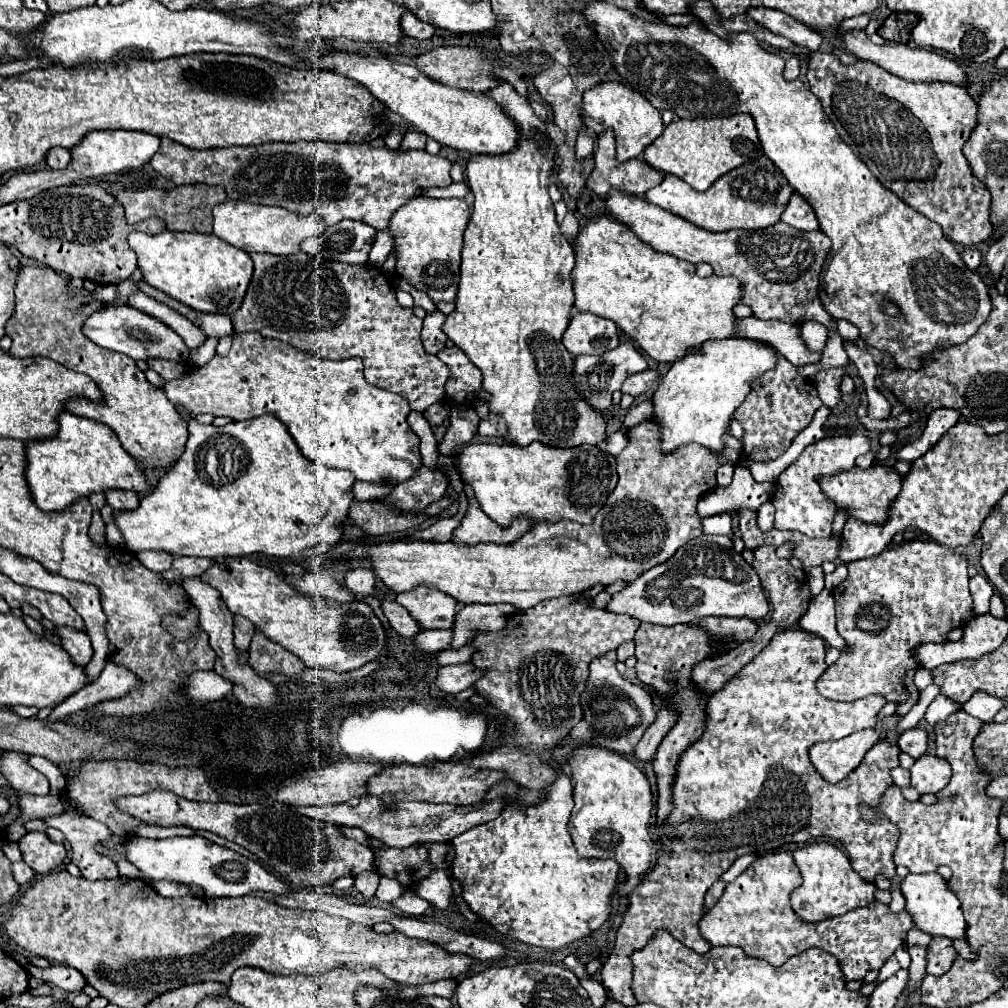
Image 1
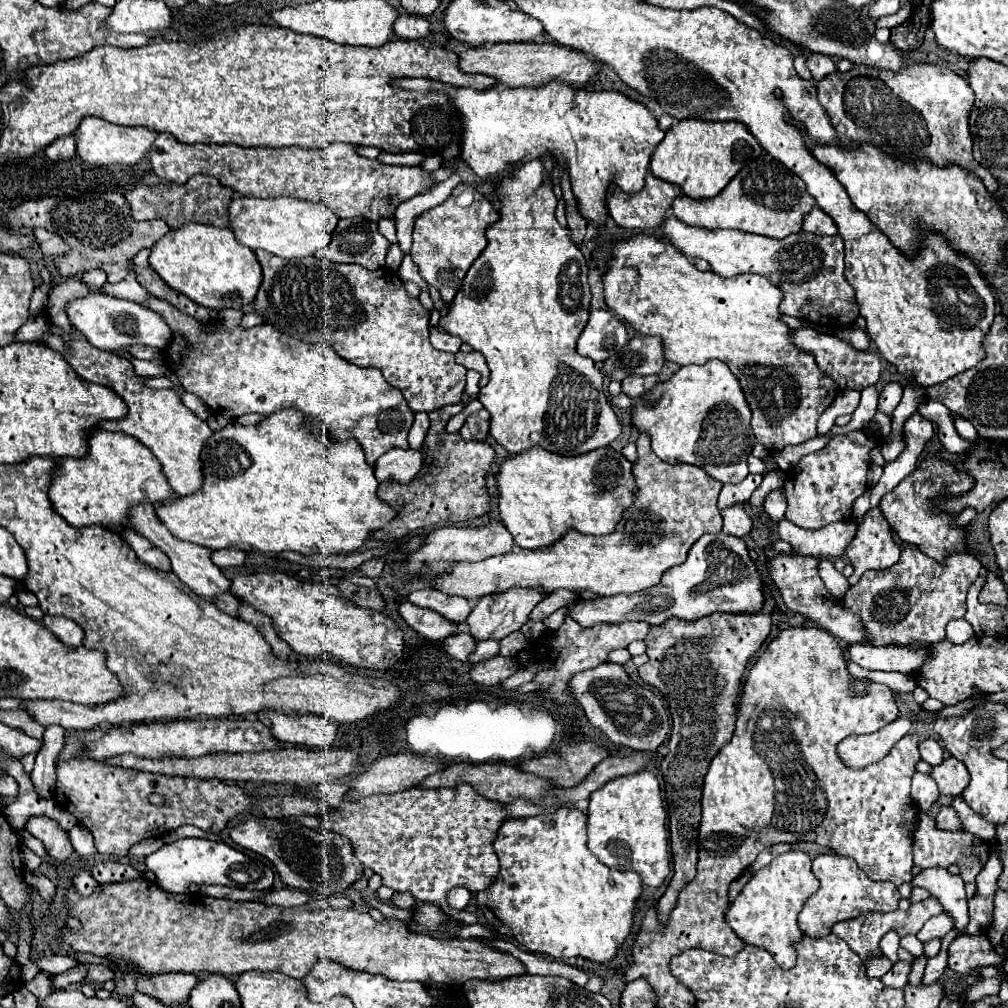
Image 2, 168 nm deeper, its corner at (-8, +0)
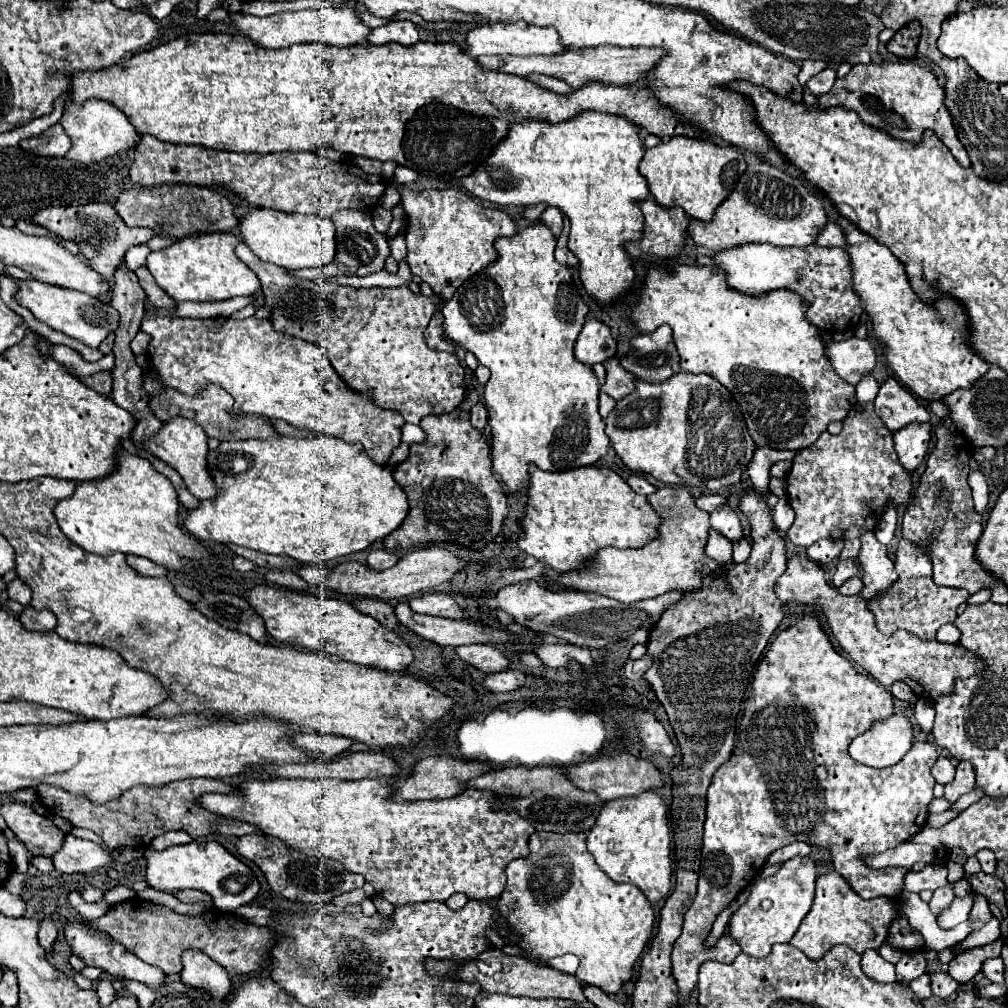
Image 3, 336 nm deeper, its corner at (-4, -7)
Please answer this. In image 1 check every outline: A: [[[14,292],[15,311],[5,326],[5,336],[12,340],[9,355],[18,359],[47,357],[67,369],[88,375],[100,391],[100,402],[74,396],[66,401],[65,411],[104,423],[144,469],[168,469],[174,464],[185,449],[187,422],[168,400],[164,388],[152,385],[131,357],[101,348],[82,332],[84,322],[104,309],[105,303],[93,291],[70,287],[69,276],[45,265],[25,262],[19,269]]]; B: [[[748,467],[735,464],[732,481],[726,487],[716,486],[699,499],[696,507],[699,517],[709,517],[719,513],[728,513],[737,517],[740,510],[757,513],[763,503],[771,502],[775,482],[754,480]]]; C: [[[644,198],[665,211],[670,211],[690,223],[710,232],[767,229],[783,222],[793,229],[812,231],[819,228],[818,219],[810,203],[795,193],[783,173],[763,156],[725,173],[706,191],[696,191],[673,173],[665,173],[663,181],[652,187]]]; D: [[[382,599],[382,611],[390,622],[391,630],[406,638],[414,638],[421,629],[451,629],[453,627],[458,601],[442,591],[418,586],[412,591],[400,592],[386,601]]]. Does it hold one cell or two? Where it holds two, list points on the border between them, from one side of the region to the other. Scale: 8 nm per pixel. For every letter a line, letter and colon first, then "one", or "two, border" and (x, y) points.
A: one
B: one
C: two, border (794, 192), (780, 213), (779, 221)
D: two, border (393, 599), (407, 611), (421, 628)

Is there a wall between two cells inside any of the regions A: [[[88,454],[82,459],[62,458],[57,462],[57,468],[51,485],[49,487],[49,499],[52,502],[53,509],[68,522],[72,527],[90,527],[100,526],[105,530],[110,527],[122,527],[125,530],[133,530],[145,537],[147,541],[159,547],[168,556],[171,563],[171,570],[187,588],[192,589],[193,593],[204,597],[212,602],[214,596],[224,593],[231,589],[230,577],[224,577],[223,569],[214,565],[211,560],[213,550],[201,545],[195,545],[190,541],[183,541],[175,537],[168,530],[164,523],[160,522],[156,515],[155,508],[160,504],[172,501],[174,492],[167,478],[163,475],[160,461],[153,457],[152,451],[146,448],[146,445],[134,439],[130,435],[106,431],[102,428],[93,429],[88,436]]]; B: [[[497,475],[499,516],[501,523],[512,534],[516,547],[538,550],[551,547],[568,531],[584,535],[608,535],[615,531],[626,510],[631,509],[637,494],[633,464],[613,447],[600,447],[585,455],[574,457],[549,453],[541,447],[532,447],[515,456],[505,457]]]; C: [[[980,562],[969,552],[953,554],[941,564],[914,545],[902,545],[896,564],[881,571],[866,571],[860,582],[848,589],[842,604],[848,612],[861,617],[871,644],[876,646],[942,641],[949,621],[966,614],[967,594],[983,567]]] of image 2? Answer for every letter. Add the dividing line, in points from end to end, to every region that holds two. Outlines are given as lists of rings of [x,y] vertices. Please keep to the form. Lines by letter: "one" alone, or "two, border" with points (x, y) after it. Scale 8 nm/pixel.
A: two, border (156, 506), (151, 502), (141, 502), (134, 506), (128, 512), (128, 526), (130, 528)
B: one
C: one

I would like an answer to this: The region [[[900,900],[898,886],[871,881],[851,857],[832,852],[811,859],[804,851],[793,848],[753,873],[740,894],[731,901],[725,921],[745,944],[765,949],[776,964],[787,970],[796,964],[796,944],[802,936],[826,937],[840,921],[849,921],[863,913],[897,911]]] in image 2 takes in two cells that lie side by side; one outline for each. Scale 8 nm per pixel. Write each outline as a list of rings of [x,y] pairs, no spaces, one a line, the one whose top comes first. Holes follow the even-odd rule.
[[[793,848],[772,859],[766,867],[753,873],[740,894],[731,901],[725,914],[726,924],[747,945],[761,947],[771,953],[782,969],[796,964],[796,944],[802,939],[797,918],[804,904],[818,891],[820,881],[812,872],[813,859],[804,851]]]
[[[834,852],[829,855],[819,854],[813,859],[812,872],[820,881],[820,889],[808,898],[798,914],[798,928],[803,936],[814,939],[826,937],[840,921],[849,921],[863,913],[897,911],[899,901],[902,900],[898,886],[891,882],[871,881],[851,857],[842,857]]]

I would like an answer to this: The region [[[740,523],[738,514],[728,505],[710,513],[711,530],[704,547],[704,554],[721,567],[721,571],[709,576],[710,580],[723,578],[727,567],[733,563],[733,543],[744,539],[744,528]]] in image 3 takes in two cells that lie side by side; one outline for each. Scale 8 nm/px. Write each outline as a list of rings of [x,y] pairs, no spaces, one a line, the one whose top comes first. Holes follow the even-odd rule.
[[[728,505],[710,513],[711,529],[717,530],[725,539],[735,543],[744,539],[744,528],[738,514]]]
[[[711,529],[704,547],[704,554],[721,567],[721,571],[709,576],[710,580],[721,579],[724,577],[727,567],[733,563],[733,543],[725,539],[725,536],[722,536],[717,530]]]

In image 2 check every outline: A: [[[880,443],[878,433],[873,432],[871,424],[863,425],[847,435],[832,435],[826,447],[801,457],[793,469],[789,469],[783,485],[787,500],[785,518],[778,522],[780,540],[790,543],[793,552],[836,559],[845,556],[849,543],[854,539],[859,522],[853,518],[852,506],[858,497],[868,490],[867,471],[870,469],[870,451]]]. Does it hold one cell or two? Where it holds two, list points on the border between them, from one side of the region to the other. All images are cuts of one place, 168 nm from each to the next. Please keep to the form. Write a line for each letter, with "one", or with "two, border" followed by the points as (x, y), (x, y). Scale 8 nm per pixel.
A: two, border (784, 518), (810, 530), (816, 530), (837, 520), (852, 519)

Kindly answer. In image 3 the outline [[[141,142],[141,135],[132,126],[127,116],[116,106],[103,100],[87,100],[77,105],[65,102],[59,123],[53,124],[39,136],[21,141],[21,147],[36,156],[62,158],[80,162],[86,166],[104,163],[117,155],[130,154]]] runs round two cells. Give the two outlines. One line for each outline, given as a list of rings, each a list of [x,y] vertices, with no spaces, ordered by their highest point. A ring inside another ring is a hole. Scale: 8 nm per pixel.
[[[87,100],[81,105],[65,102],[59,123],[71,140],[71,148],[64,157],[86,166],[104,163],[117,155],[130,154],[141,142],[141,135],[138,135],[127,116],[116,106],[103,100]]]
[[[53,124],[39,136],[21,141],[21,147],[36,156],[62,158],[71,148],[70,137],[64,132],[62,124]]]

